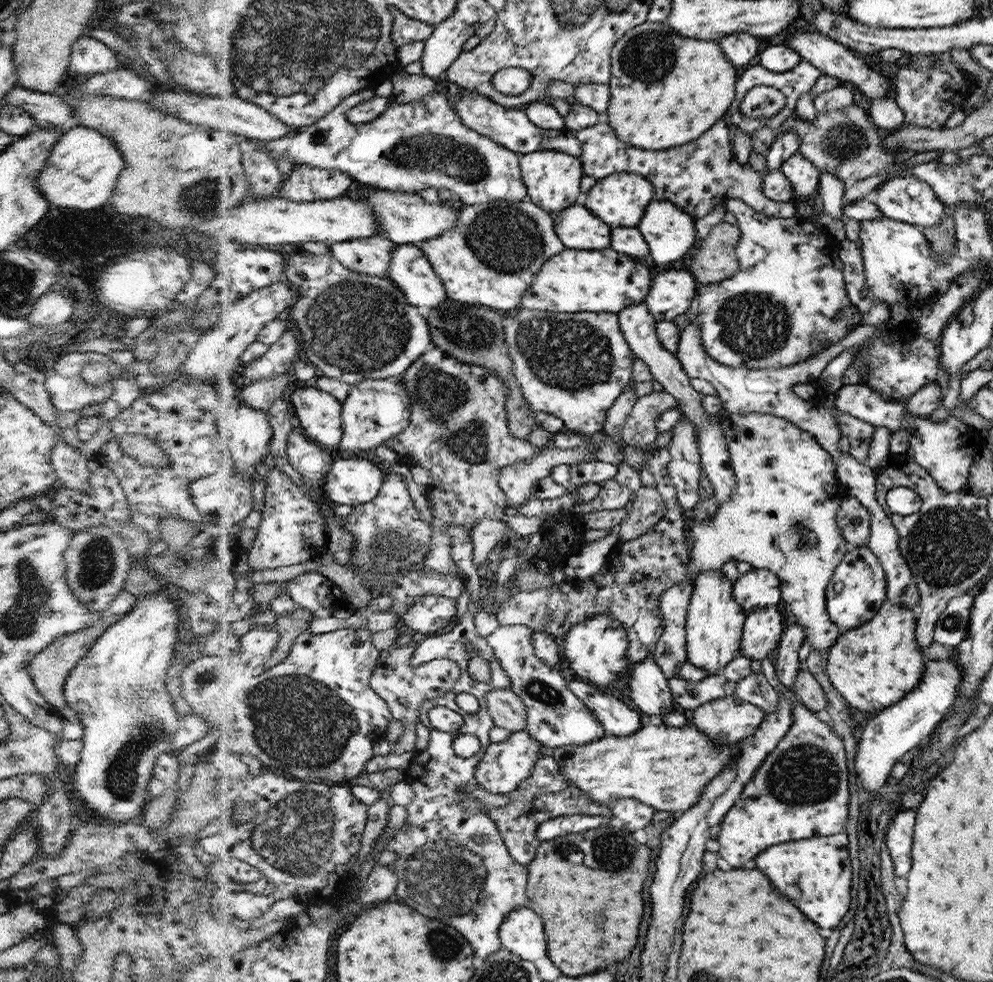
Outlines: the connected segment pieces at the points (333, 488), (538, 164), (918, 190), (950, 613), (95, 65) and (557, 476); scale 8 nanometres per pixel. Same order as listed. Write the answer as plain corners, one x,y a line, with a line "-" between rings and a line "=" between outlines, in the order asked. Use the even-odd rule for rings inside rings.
349,454
337,458
322,492
333,505
356,508
375,500
382,492
386,479
376,464
=
536,151
524,155
521,161
523,183
532,202
549,213
560,211
576,203
582,190
583,170
579,157
558,151
=
901,174
892,179
886,179
876,189
878,190
876,192
878,198
876,198
875,205
884,217
892,220
930,227
940,223
940,219
944,219
950,211
946,204
936,196
934,189
927,181
920,180
919,177
910,174
=
974,594
952,598
936,621
933,638
939,644
958,647
968,632
=
89,36
80,37
73,45
69,69
80,74
114,71
124,61
104,42
=
590,461
582,462
578,464
560,464
560,466
554,467
550,476
558,483
566,488
567,492
576,492
580,486
584,484
592,483
599,484
610,478
617,478
619,472
619,465
610,464
609,462
602,461

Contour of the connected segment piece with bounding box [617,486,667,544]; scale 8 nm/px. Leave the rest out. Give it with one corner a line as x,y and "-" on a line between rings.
643,486
635,491
634,495
628,516
617,527
620,538
618,544
641,537
661,521
667,512
665,501
655,486

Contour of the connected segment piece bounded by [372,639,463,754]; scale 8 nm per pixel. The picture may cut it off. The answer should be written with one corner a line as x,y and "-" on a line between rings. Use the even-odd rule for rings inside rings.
420,639
415,641
415,646
387,649
378,669
372,676
374,690
388,701
396,721
407,727
400,742
394,746
394,754
406,754
406,752
415,750
416,744
418,744
416,726
418,726
418,722
421,722
421,710
424,703
427,700
442,697
448,691
455,690
455,686
463,675
460,664
452,659
438,659
429,661
422,666
415,666
412,659
419,646

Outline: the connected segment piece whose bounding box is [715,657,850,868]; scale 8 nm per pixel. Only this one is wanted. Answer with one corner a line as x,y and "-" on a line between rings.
774,659
763,660
762,674
768,682
777,690
782,697
788,697
792,701
792,717
794,722
786,736
778,742
770,756
764,759
750,782
744,786
744,790
736,804
724,815
720,823
716,841
720,844
718,856
724,858
730,866
740,868
748,860
754,860
760,850
780,844
780,842
790,842
790,840
808,839
808,836
830,836
842,833
846,820
848,820
848,766
846,766
846,754
842,740
836,738
836,733
830,731
827,723
819,720
811,709
808,709
798,699
798,696
780,684
780,678
776,676

